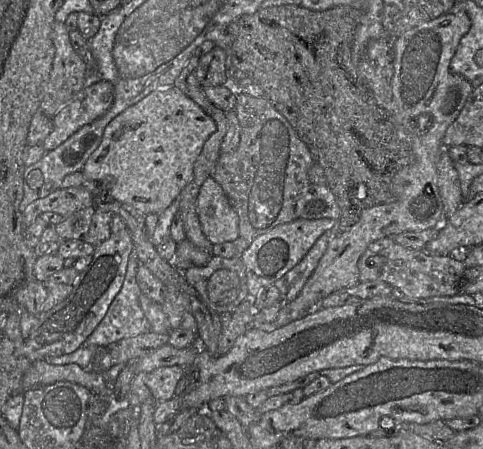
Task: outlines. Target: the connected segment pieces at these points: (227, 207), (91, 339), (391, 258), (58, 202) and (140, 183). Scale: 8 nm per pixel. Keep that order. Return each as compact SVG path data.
M212 177L200 189L197 213L204 234L214 245L233 242L240 237L238 214Z
M133 250L128 260L127 272L120 292L110 305L104 319L100 322L94 332L88 337L85 344L78 348L75 352L61 356L47 357L45 361L53 365L77 364L82 368L89 369L94 356L94 348L110 347L112 344L117 343L122 339L132 338L151 332L150 324L140 304L140 296L142 292L137 283L138 267L139 260Z
M393 237L371 243L358 261L359 281L382 281L391 285L398 295L409 299L455 296L458 281L466 269L460 255L430 255L423 250L412 250L398 244Z
M58 189L48 196L32 202L23 214L25 228L30 226L37 217L46 212L55 212L63 217L88 207L94 207L95 198L85 189Z
M159 89L126 109L108 124L100 145L89 157L81 173L86 179L99 182L103 190L107 190L106 199L130 205L144 215L160 214L192 181L194 165L204 144L216 129L214 120L180 89Z

